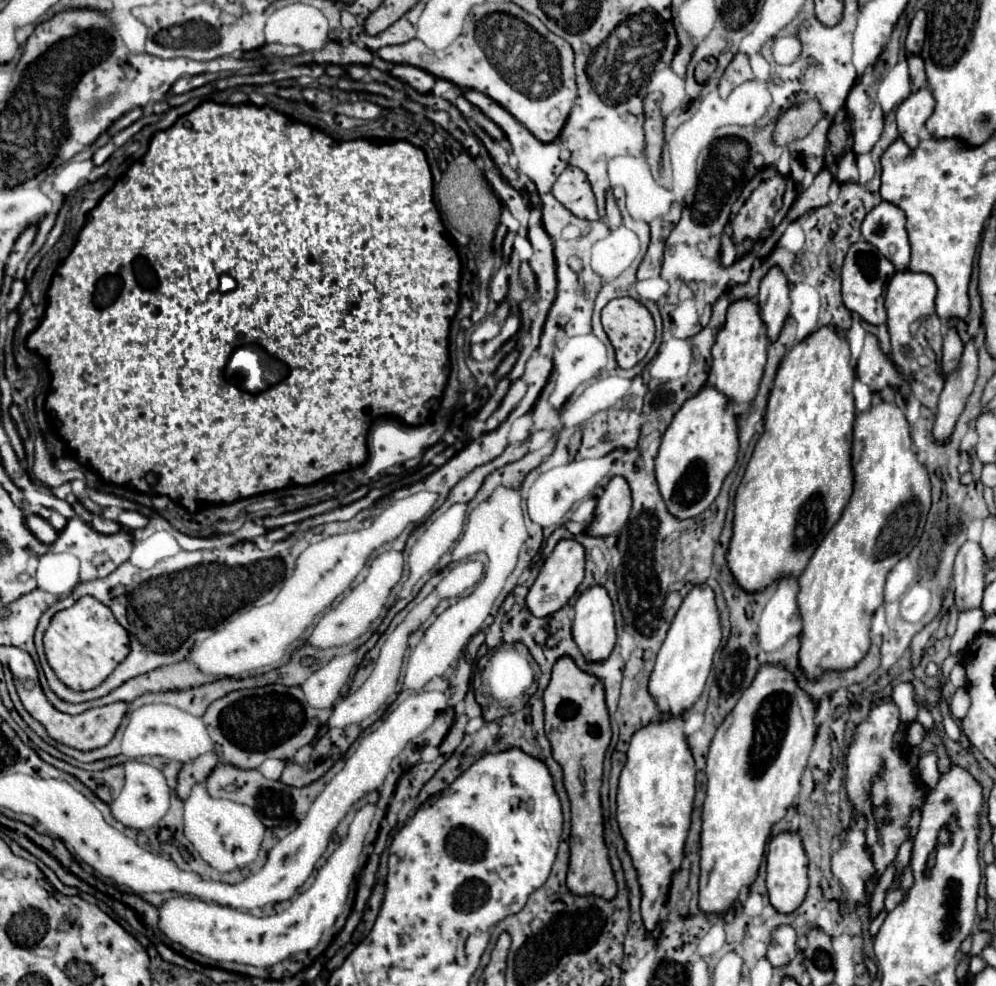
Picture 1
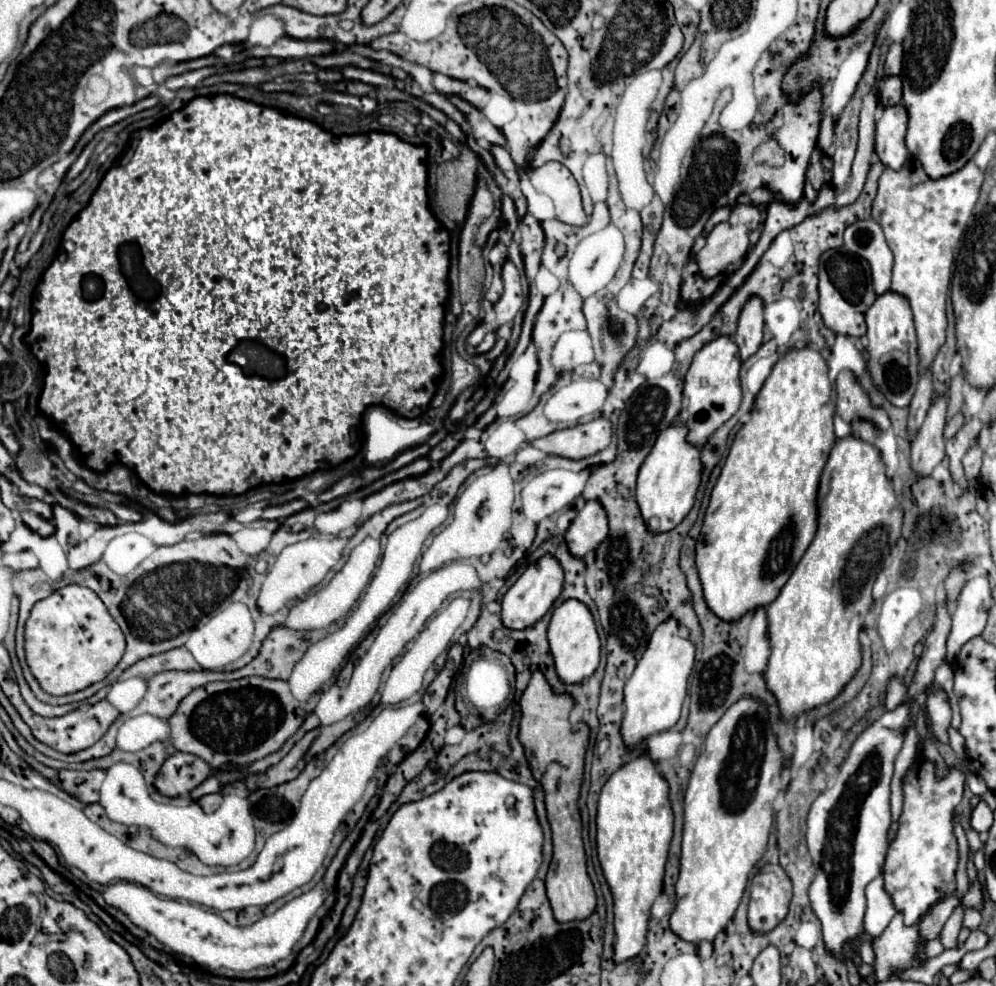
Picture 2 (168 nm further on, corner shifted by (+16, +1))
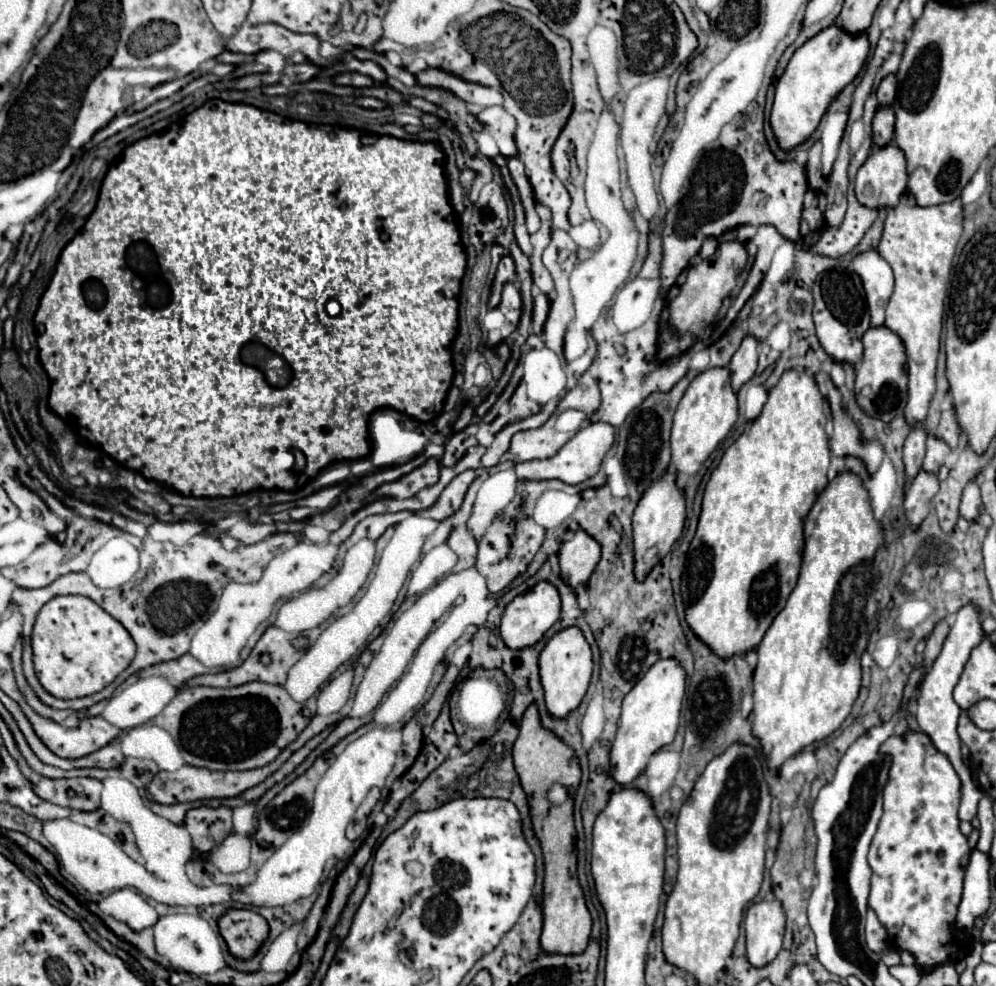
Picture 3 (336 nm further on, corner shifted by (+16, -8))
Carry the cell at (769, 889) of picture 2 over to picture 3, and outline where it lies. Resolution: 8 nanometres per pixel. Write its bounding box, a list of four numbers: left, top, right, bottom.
[744,900,784,966]

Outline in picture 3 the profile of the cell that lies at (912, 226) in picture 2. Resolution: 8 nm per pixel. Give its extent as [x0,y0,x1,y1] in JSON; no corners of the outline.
[878,192,963,426]

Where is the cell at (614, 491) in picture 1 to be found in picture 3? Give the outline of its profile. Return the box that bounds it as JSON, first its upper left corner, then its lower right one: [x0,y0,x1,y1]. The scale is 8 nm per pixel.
[558,530,600,588]

